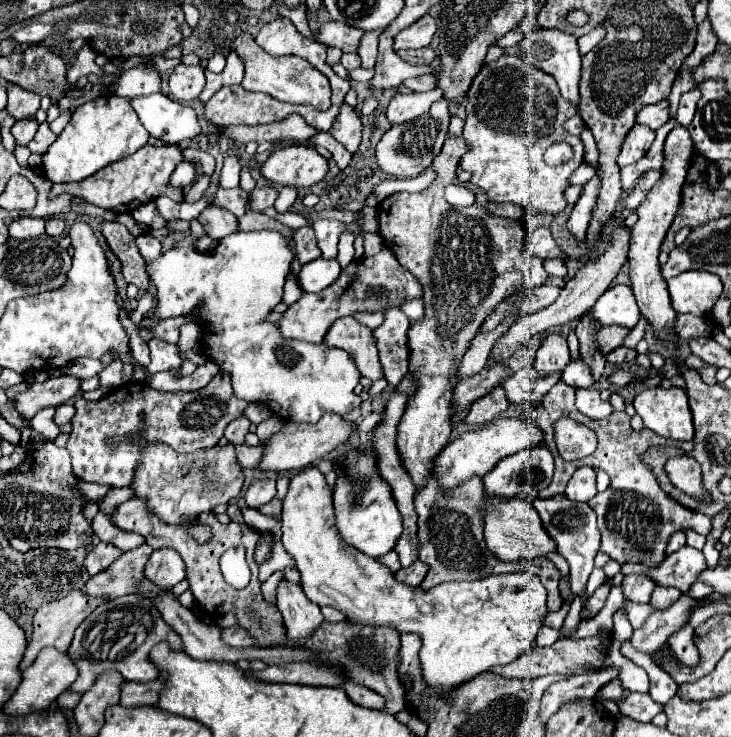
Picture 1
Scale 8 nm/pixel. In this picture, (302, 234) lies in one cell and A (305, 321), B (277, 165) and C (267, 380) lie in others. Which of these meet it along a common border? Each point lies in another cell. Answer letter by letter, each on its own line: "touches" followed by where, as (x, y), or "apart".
A: apart
B: apart
C: touches (293, 249)

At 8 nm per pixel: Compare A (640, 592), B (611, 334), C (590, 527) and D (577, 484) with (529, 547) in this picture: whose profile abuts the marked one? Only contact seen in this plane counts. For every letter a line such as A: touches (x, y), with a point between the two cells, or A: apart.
A: apart
B: apart
C: touches (543, 526)
D: apart

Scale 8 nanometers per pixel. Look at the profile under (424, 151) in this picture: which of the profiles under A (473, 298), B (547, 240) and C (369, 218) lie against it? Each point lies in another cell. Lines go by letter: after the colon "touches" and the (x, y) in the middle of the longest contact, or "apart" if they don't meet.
A: touches (439, 151)
B: apart
C: apart

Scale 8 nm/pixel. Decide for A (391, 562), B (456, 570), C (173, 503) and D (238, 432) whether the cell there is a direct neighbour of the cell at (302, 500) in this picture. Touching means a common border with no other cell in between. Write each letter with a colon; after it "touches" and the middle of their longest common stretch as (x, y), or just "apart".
A: touches (384, 566)
B: touches (493, 575)
C: apart
D: apart

